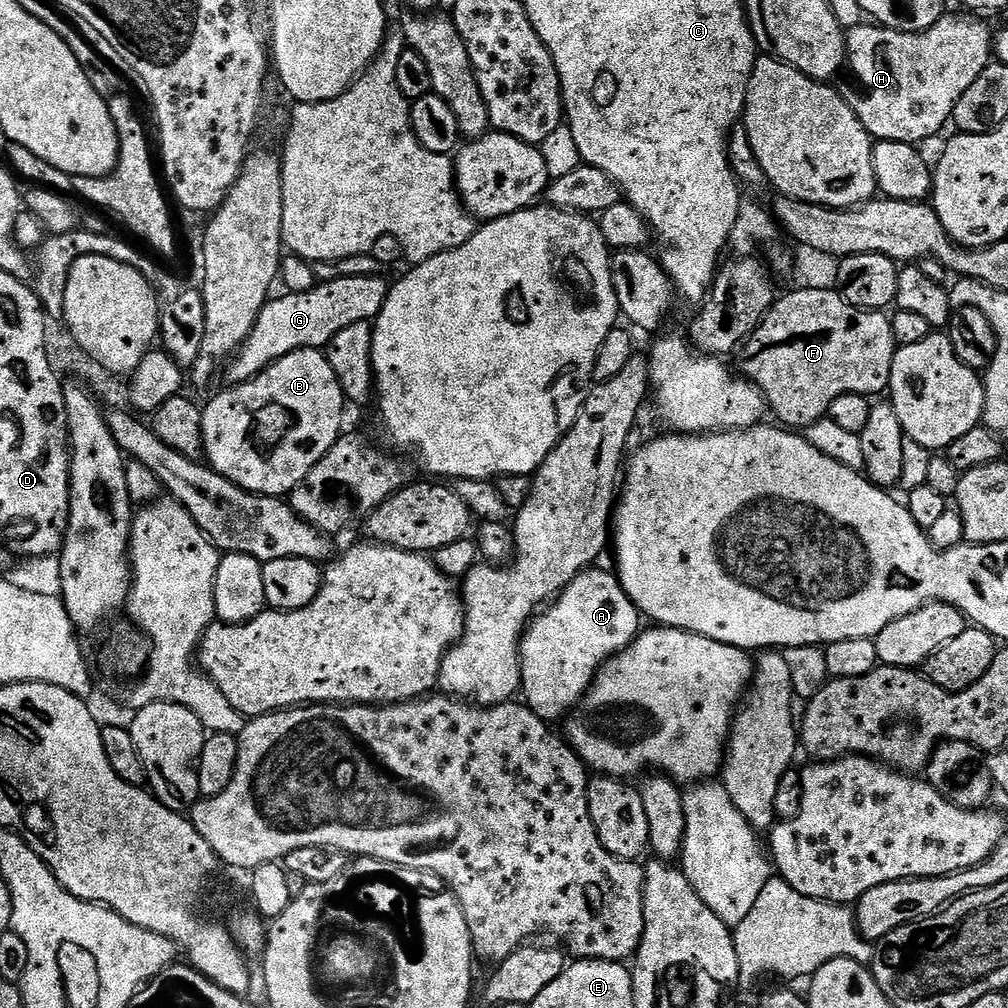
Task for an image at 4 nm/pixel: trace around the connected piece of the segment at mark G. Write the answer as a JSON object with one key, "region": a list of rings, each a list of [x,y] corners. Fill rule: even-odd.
{"region":[[[383,275],[340,277],[330,281],[321,280],[315,288],[305,292],[285,291],[284,296],[273,295],[262,306],[254,330],[227,365],[227,383],[232,386],[245,384],[294,350],[327,349],[334,334],[346,330],[346,326],[354,326],[354,322],[375,321],[388,297],[390,284],[384,279]]]}

